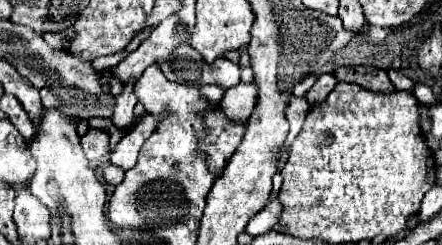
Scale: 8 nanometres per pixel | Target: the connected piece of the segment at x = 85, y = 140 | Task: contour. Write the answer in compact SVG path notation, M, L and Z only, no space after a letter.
M88 129L82 137L82 149L90 161L102 159L110 151L110 137L102 129Z

